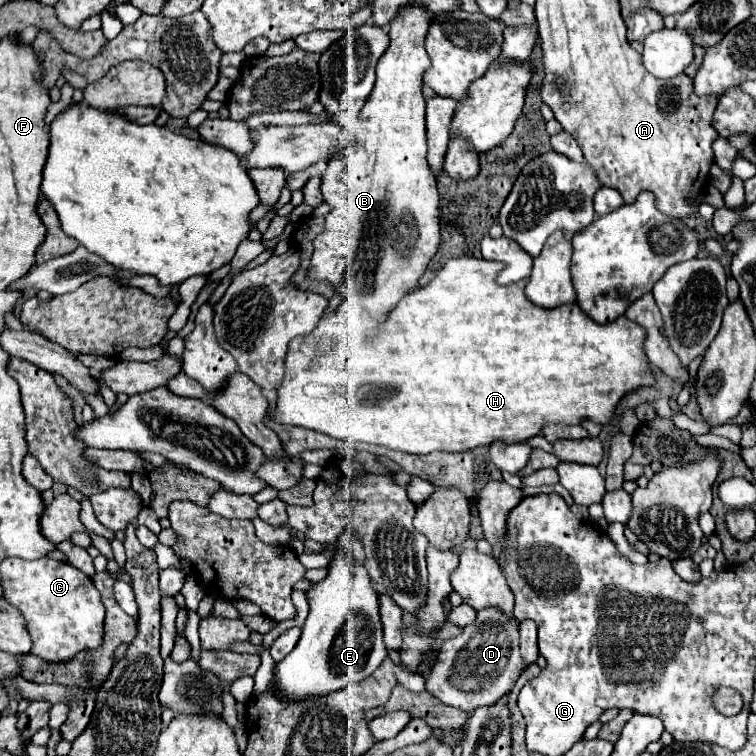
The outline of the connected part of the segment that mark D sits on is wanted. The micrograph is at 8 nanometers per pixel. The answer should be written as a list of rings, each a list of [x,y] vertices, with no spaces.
[[[496,608],[480,610],[478,618],[470,626],[466,626],[460,636],[456,636],[454,640],[442,642],[438,658],[434,662],[434,668],[426,676],[426,690],[444,704],[450,704],[458,710],[474,712],[478,706],[490,706],[498,698],[508,694],[512,690],[514,682],[518,680],[520,670],[522,670],[522,656],[520,656],[520,648],[518,648],[518,624],[516,624],[516,620],[502,616],[502,612],[498,612]]]

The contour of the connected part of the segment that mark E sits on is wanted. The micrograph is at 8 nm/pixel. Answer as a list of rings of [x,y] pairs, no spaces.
[[[346,528],[328,562],[326,578],[306,590],[310,610],[296,648],[276,664],[274,684],[282,698],[302,700],[362,682],[388,656],[382,642],[380,592],[372,586],[364,560],[366,556],[358,532]]]

